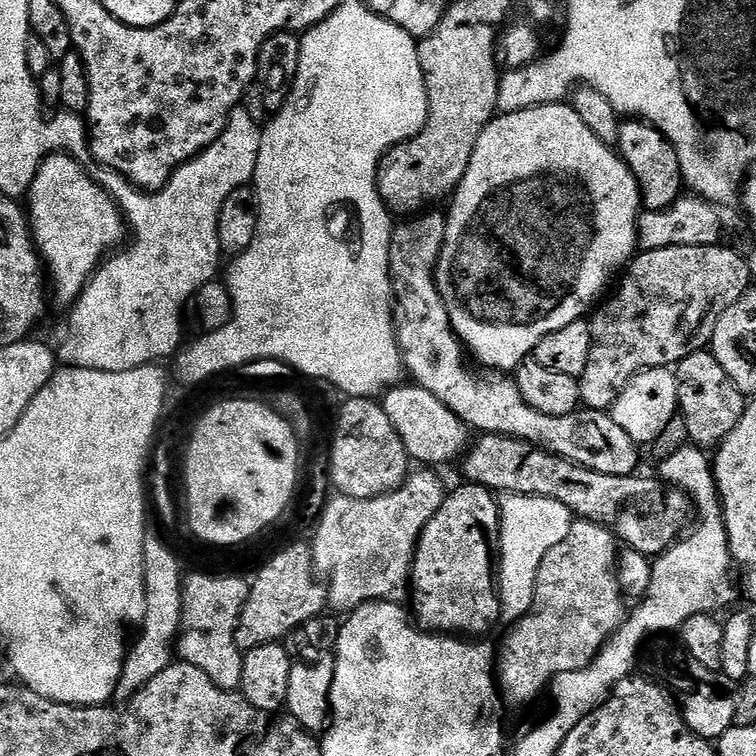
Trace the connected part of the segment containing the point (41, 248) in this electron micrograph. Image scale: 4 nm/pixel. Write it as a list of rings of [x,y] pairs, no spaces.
[[[67,154],[47,156],[26,197],[32,239],[51,283],[52,280],[56,283],[56,300],[65,306],[76,303],[93,272],[126,236],[124,213],[84,167],[81,161]]]

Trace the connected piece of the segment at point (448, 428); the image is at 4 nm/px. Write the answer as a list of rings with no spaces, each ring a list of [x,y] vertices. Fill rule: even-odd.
[[[404,382],[393,386],[383,393],[382,403],[390,422],[398,430],[402,438],[402,446],[406,446],[409,457],[420,466],[436,466],[432,464],[448,464],[451,460],[459,461],[465,455],[470,444],[470,429],[467,424],[454,414],[430,390],[420,387],[415,382]]]

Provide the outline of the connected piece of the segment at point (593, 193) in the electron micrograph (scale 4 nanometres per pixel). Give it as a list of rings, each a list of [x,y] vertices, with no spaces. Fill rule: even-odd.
[[[568,102],[537,104],[526,110],[505,112],[493,118],[478,138],[478,146],[470,158],[470,166],[462,182],[456,187],[451,204],[452,209],[447,209],[446,212],[448,225],[442,254],[436,263],[436,289],[444,300],[446,314],[450,314],[452,329],[461,344],[473,357],[476,355],[488,370],[514,370],[535,353],[538,342],[542,342],[546,334],[554,334],[554,330],[562,330],[562,326],[570,326],[570,322],[585,319],[593,305],[605,295],[604,287],[613,283],[617,273],[638,252],[636,220],[640,217],[642,205],[634,174],[625,166],[624,159],[609,145],[602,143],[594,130],[586,126],[586,122],[582,122],[582,118]]]

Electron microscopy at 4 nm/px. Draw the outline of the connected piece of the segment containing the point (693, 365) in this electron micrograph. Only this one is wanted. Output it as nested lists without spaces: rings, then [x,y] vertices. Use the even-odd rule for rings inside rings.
[[[708,350],[690,354],[681,364],[675,365],[674,371],[678,384],[678,402],[680,403],[678,416],[684,421],[688,431],[688,440],[695,447],[705,450],[719,448],[720,443],[730,434],[730,430],[734,430],[734,426],[738,426],[738,422],[742,418],[746,407],[744,393],[737,390],[734,382],[730,382],[730,374],[726,374],[726,370],[722,370],[722,366],[718,366],[718,358],[714,358],[711,351]]]

